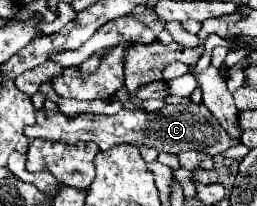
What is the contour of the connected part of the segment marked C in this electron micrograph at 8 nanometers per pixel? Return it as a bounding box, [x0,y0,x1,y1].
[25,105,237,157]

